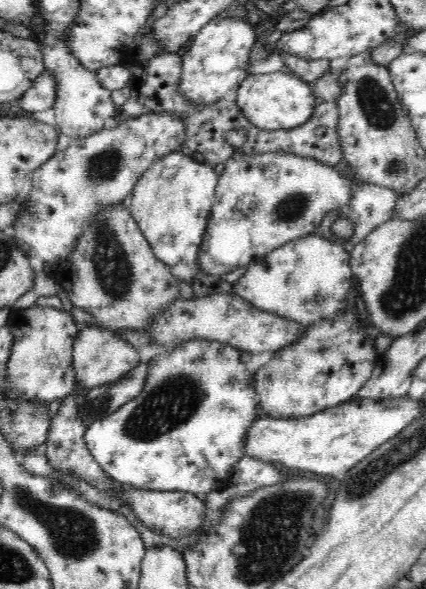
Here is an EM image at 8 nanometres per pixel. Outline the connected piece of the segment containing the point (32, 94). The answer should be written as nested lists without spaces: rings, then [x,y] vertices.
[[[44,70],[36,80],[32,88],[29,88],[17,102],[28,114],[52,109],[56,100],[56,83],[51,72]]]

